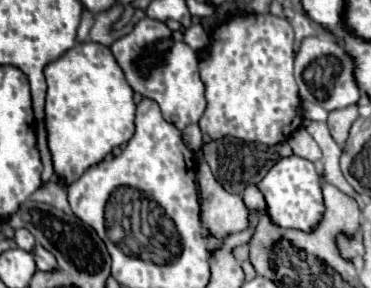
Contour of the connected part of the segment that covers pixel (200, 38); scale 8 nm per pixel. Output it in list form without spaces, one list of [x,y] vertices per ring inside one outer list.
[[[200,24],[184,30],[182,38],[184,38],[184,42],[186,42],[190,48],[194,48],[194,50],[202,50],[204,46],[208,46],[208,34],[204,32],[204,28],[202,28]]]

